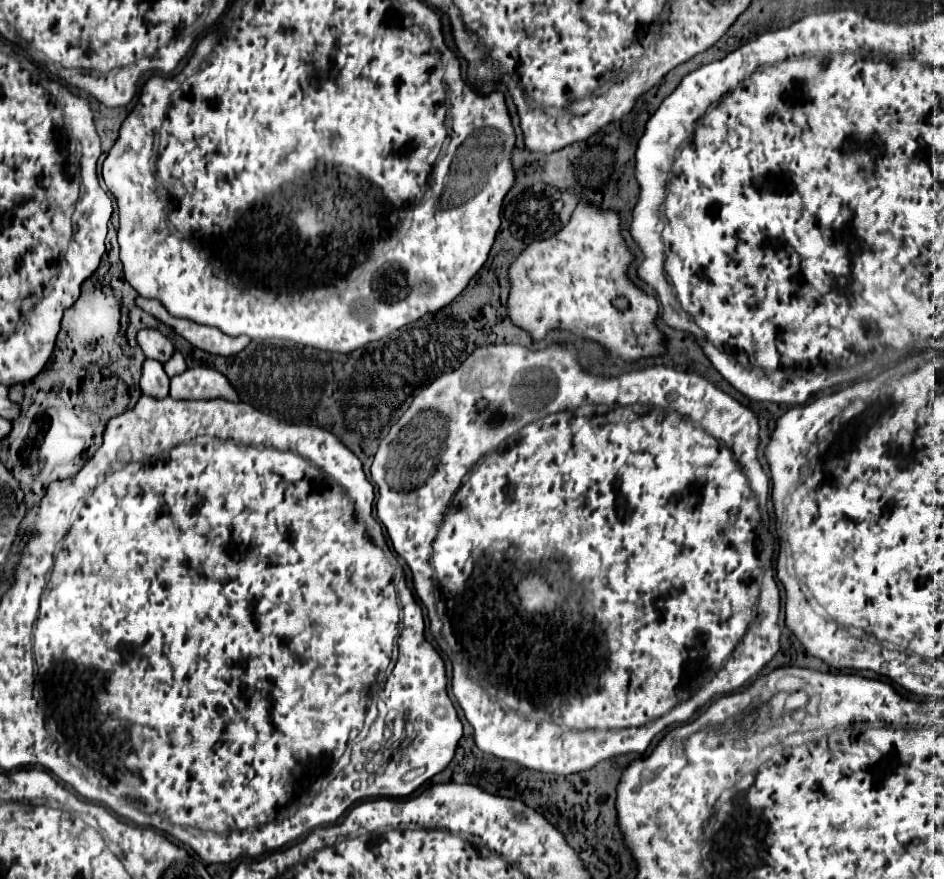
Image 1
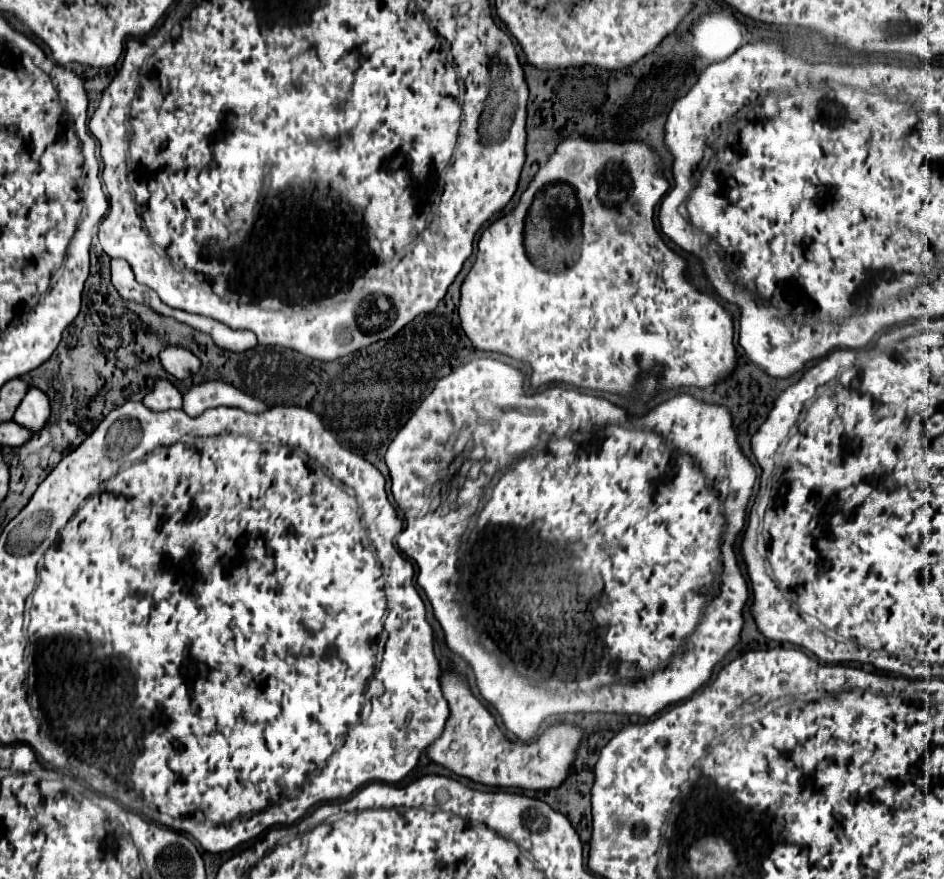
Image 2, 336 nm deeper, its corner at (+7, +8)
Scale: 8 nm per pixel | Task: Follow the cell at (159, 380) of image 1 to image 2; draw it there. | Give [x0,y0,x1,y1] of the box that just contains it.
[143,379,181,411]

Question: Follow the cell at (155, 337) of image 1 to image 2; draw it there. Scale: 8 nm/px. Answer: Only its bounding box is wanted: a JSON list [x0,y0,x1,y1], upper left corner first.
[159,345,201,379]

